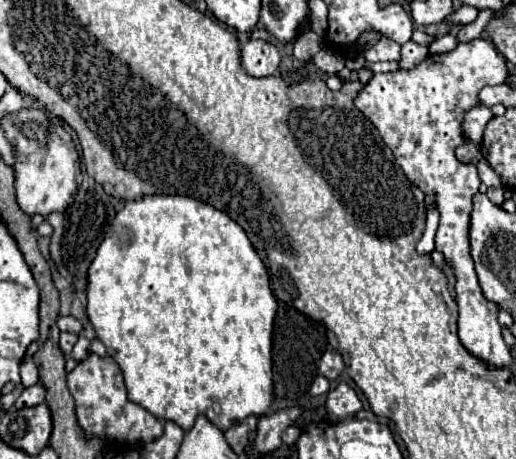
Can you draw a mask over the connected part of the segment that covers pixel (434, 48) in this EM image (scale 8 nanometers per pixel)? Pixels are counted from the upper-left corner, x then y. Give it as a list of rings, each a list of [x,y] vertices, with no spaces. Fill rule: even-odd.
[[[447,34],[447,36],[443,36],[443,38],[437,38],[437,40],[429,46],[429,50],[431,50],[431,54],[445,54],[445,52],[451,52],[455,46],[457,46],[457,38],[451,36],[451,34]]]

